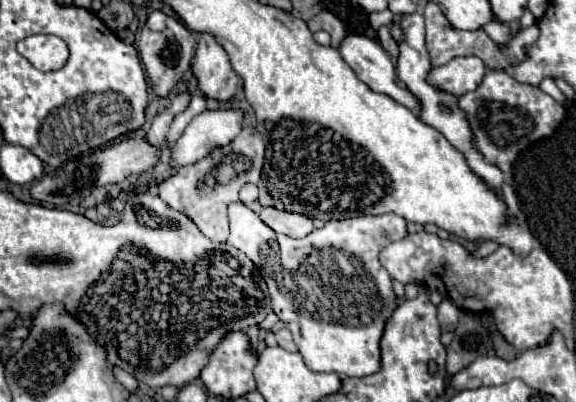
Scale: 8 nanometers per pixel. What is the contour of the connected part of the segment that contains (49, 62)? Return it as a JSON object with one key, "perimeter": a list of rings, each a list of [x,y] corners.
{"perimeter":[[[38,34],[20,40],[18,52],[40,72],[60,70],[68,62],[68,54],[70,54],[66,42],[50,34]]]}

